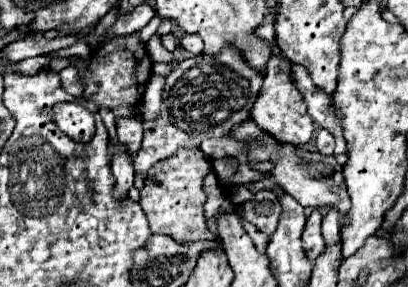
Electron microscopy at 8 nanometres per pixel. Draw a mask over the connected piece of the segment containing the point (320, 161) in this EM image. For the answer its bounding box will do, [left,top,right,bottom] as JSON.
[230,119,350,227]

